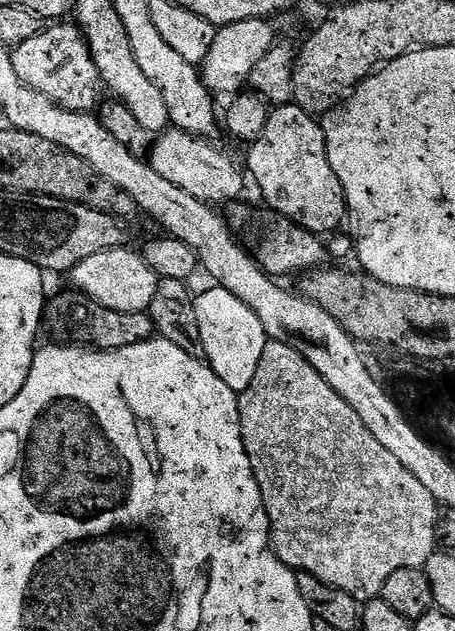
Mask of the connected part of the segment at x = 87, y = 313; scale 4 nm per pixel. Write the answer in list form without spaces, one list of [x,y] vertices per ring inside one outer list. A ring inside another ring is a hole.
[[[76,288],[65,290],[48,299],[45,308],[44,321],[53,329],[54,339],[61,340],[66,334],[68,341],[80,344],[86,348],[98,350],[118,350],[131,344],[148,342],[154,337],[153,320],[148,313],[115,312],[111,308],[103,308],[103,304],[92,302],[85,294]]]

